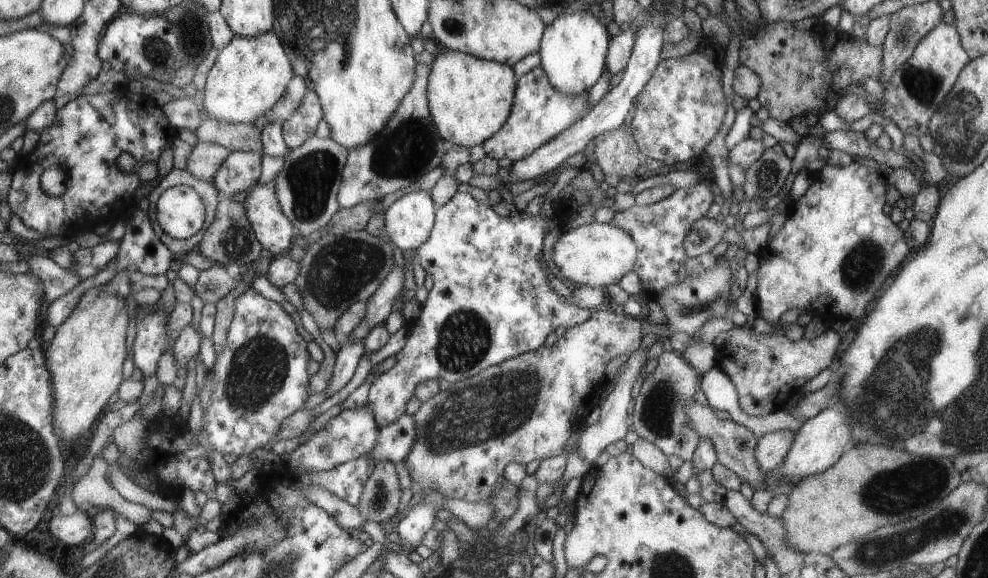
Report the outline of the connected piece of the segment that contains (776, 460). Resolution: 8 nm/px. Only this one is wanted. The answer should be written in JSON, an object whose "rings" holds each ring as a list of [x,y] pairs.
{"rings":[[[783,429],[767,433],[758,439],[756,460],[765,472],[772,471],[783,462],[786,452],[793,444],[795,433],[793,430]]]}

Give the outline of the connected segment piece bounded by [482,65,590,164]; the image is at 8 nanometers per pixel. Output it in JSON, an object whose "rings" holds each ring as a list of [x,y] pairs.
{"rings":[[[539,65],[525,76],[519,76],[517,93],[514,98],[512,115],[501,131],[490,136],[482,144],[486,155],[493,160],[503,158],[512,160],[512,164],[533,155],[538,148],[561,135],[566,128],[573,127],[578,120],[590,112],[589,92],[580,95],[566,95],[553,87],[545,69]]]}

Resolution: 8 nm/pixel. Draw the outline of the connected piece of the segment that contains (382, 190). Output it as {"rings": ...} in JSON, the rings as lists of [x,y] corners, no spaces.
{"rings":[[[418,64],[416,82],[401,101],[388,126],[373,142],[349,150],[343,169],[343,182],[337,195],[341,208],[350,209],[362,202],[382,200],[393,192],[406,195],[412,184],[442,165],[452,145],[438,133],[429,108],[428,85],[431,75],[431,66]]]}

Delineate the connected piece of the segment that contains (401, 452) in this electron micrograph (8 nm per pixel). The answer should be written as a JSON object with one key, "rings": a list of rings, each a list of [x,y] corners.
{"rings":[[[404,414],[393,424],[380,429],[380,438],[377,440],[377,447],[368,455],[371,463],[389,461],[399,463],[405,460],[414,447],[416,441],[416,420],[413,416]]]}

